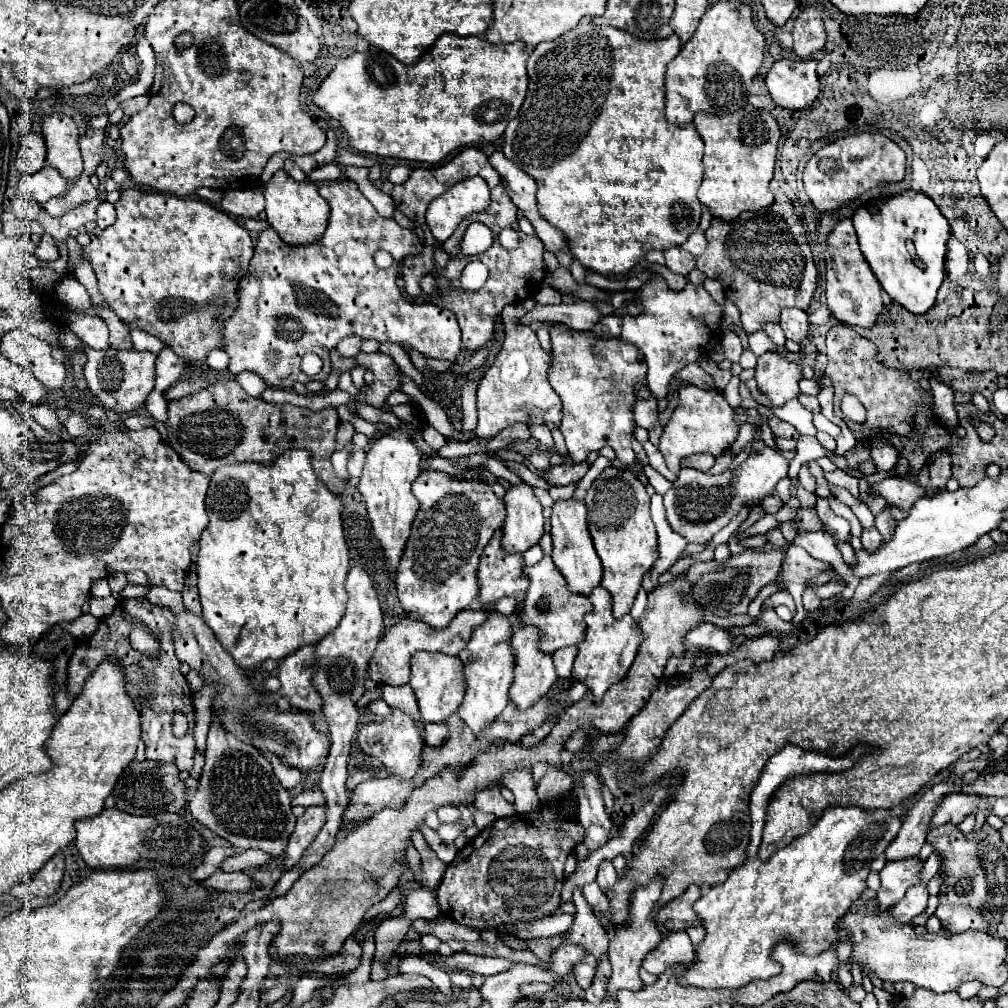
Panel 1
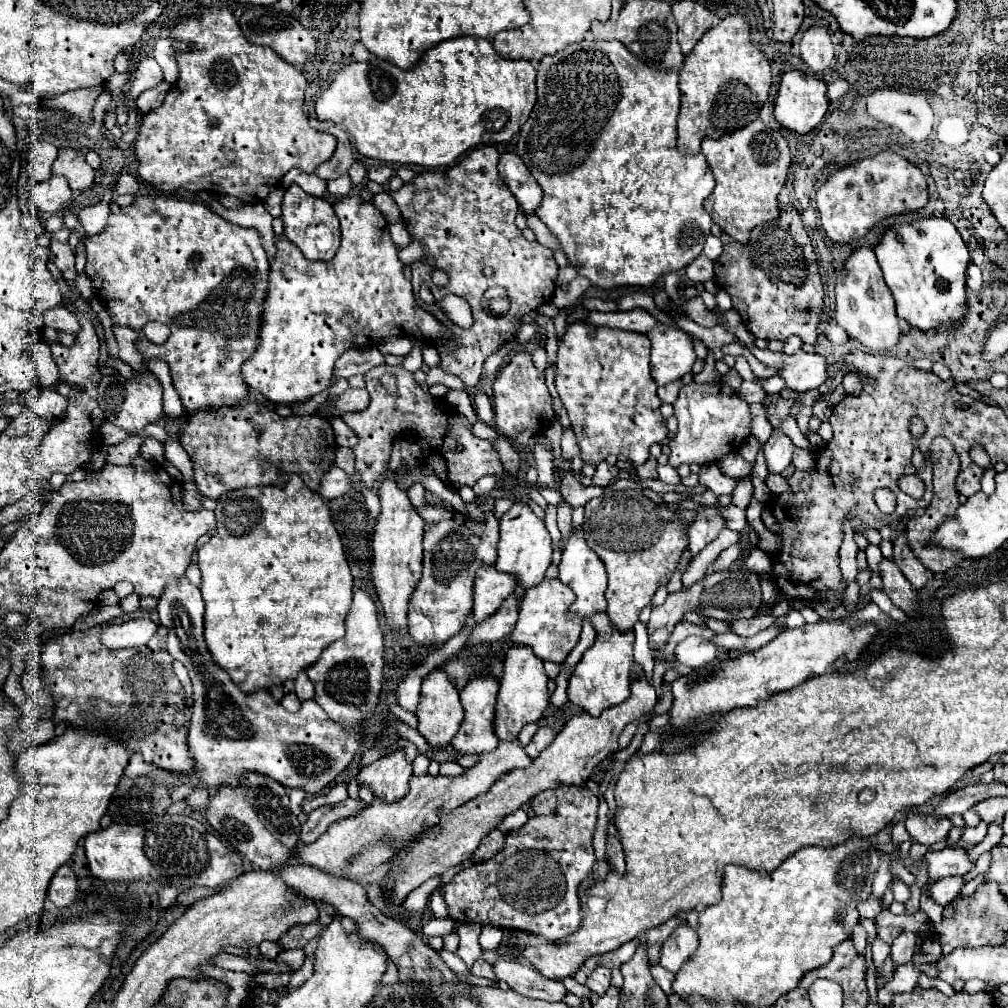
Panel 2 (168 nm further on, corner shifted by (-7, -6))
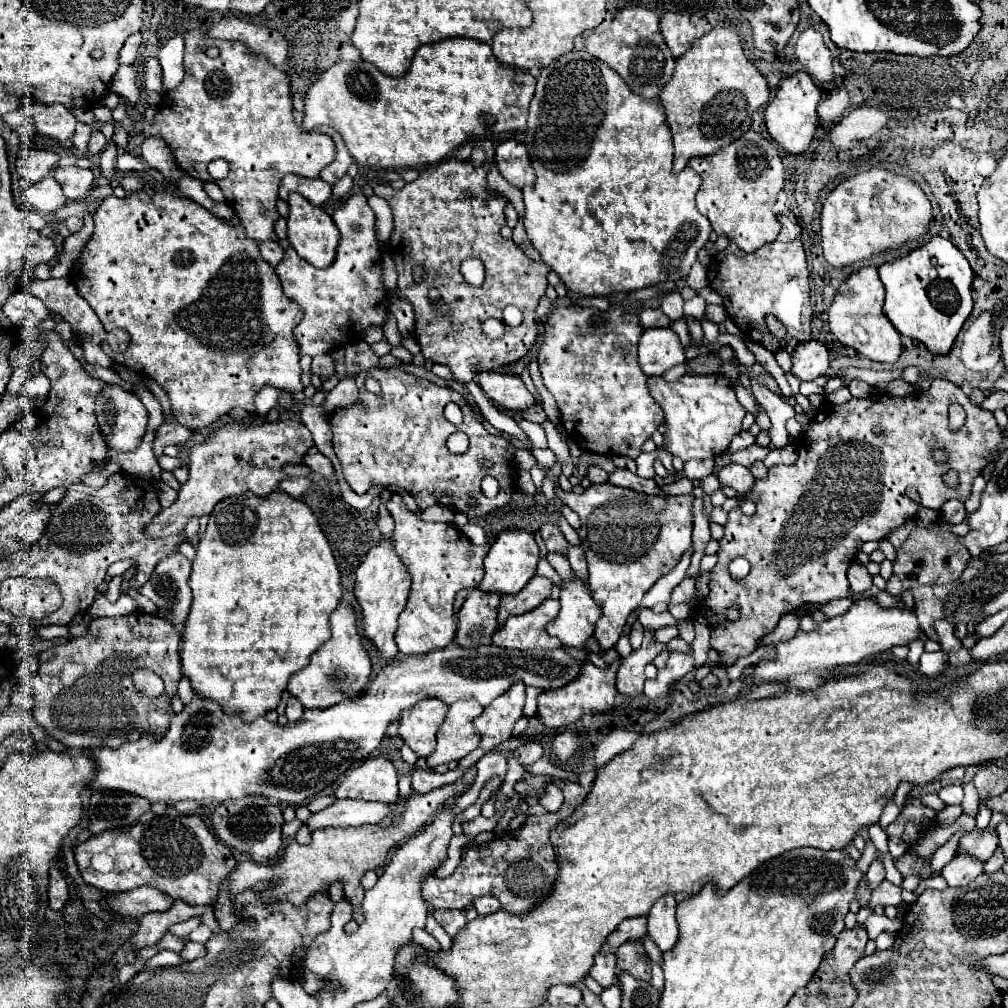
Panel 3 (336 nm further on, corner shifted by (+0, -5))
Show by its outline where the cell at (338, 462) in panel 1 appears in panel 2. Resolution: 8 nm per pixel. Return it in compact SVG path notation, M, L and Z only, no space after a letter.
M331 466L329 472L321 478L321 486L317 490L317 494L325 500L331 500L331 498L339 498L343 496L345 492L349 492L351 486L349 486L349 480L347 480L347 474L337 468L337 466Z

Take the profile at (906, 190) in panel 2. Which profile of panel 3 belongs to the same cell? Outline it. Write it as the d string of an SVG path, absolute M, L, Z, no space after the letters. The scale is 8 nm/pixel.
M872 167L838 183L822 203L824 257L832 267L852 265L878 251L900 247L906 239L924 235L930 219L932 207L918 183L884 167Z

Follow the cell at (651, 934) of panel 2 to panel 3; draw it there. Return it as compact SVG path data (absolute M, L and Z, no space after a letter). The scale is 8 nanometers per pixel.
M634 939L634 941L628 941L626 945L620 945L616 951L616 967L618 971L628 971L642 981L650 981L652 961L644 951L640 951L642 945L644 945L644 939Z

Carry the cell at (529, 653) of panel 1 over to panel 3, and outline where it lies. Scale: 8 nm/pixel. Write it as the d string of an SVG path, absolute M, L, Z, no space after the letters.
M522 681L514 683L506 693L496 697L480 717L474 719L474 727L478 729L482 741L476 751L472 751L466 759L460 761L458 771L468 769L470 765L476 765L476 761L490 753L496 745L506 741L512 735L514 723L522 717L524 701L526 701L526 685Z

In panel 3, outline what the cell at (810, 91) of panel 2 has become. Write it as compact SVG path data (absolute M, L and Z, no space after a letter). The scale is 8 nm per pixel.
M798 71L790 77L786 77L780 87L778 93L774 97L774 101L766 107L764 113L764 121L768 127L768 133L772 135L772 139L776 139L780 143L780 147L788 153L804 153L816 133L818 127L818 115L816 115L816 105L820 101L820 89L816 87L816 83L812 81L812 77L804 71Z

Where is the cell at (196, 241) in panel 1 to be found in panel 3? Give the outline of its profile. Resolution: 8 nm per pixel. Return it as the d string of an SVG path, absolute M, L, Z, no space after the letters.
M132 193L124 199L118 199L118 197L110 195L102 201L98 211L94 213L94 223L96 223L94 235L86 243L80 257L76 259L70 277L72 277L72 281L78 289L78 295L88 301L88 305L94 309L94 313L98 315L98 319L102 321L106 331L112 331L112 329L120 327L120 329L128 331L130 337L132 337L130 343L128 343L128 349L124 353L112 353L112 349L110 349L107 342L102 342L101 347L104 349L104 353L114 363L126 365L126 367L130 367L138 373L146 373L148 377L152 377L168 393L172 409L174 409L174 417L178 419L180 425L188 427L190 431L200 431L204 427L210 427L212 423L216 423L224 415L228 415L234 407L242 407L242 409L254 413L256 411L254 395L264 385L272 385L272 387L278 387L278 389L284 389L284 391L290 391L290 393L298 393L298 391L304 389L304 385L300 383L300 351L298 351L298 345L292 337L292 329L302 319L302 309L282 295L282 287L280 287L278 277L274 275L274 267L270 267L260 257L258 243L254 239L246 237L246 231L242 229L242 225L230 225L228 221L214 217L200 203L196 203L188 197L172 195L172 193L160 193L152 199L144 197L144 195L138 195L138 193Z

